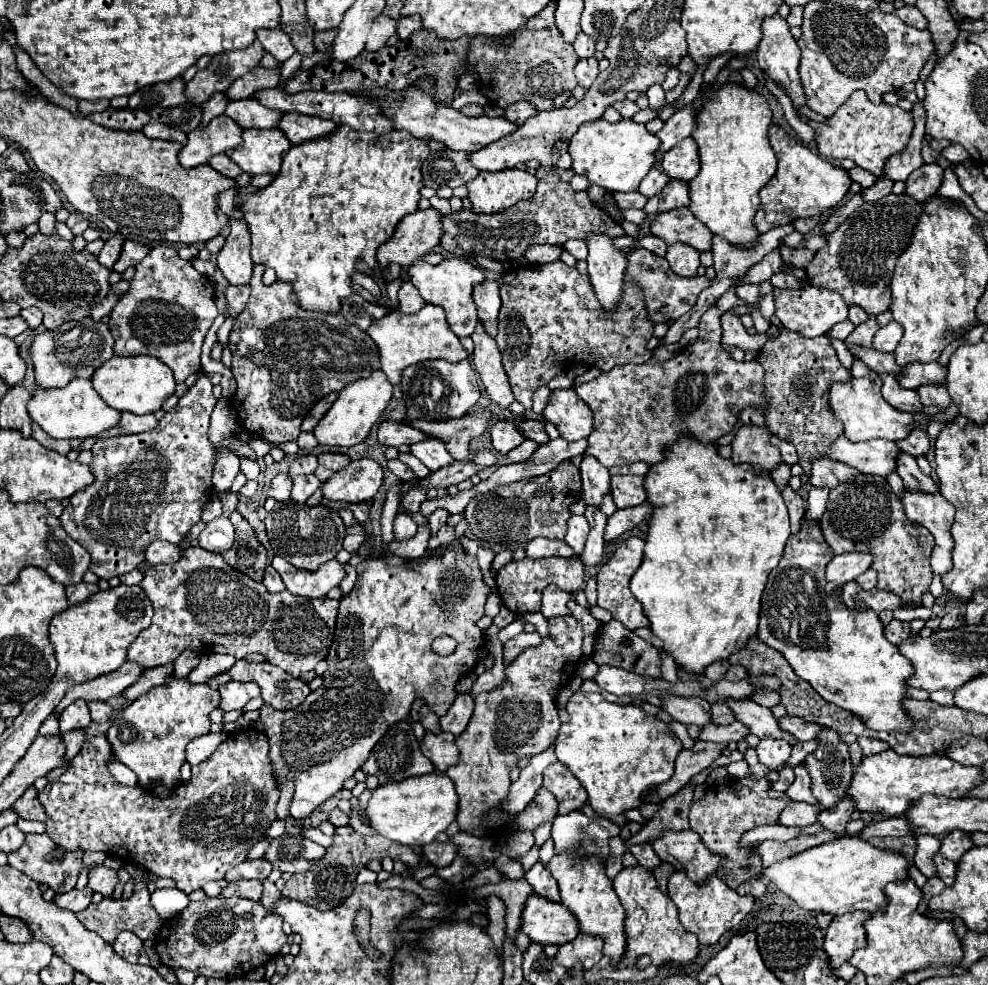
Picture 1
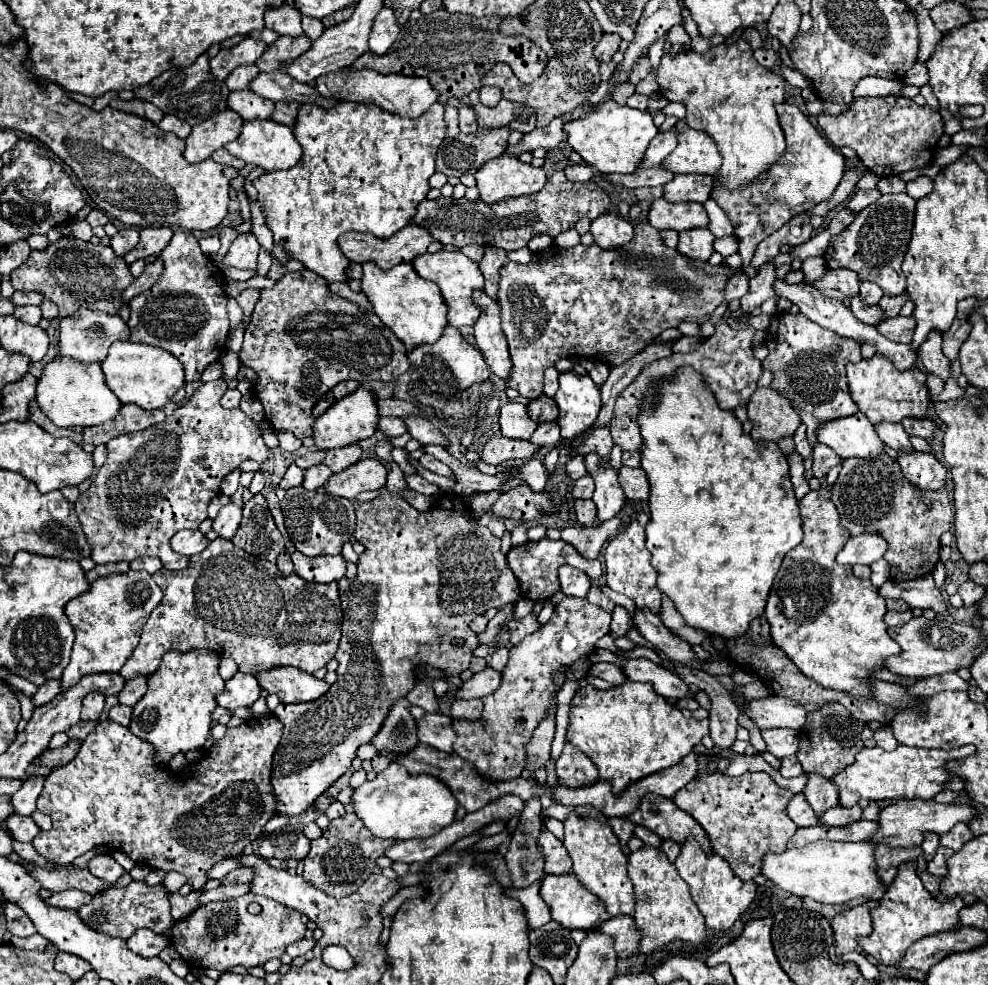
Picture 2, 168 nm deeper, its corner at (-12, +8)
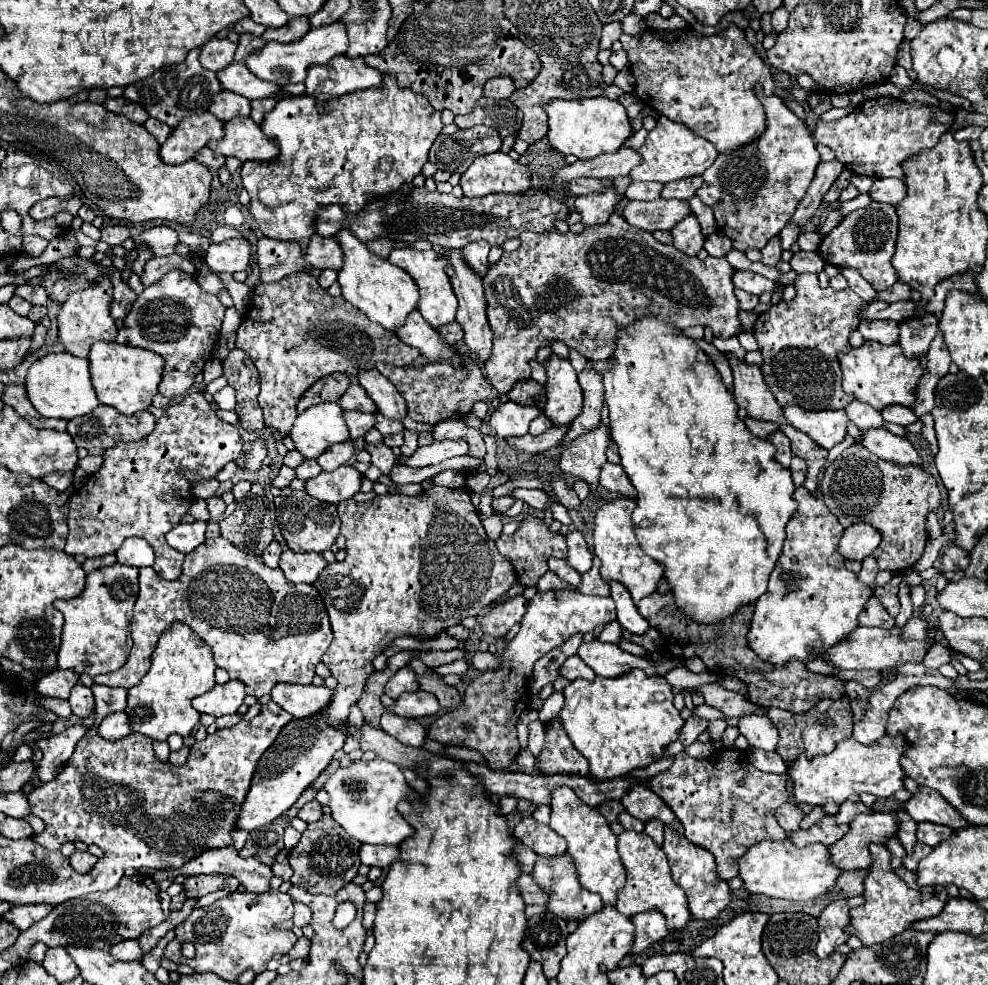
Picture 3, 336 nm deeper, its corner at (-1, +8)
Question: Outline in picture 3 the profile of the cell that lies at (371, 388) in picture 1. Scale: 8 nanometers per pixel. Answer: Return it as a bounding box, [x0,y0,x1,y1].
[290,403,350,459]

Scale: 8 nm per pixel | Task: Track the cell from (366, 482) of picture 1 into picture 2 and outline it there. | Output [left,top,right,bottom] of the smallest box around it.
[325,459,387,499]

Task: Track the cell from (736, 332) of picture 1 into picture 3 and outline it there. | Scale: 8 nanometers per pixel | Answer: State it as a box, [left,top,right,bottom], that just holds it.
[760,235,782,267]

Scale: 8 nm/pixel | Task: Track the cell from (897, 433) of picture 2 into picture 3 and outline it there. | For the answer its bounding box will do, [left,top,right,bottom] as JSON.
[844,401,884,431]

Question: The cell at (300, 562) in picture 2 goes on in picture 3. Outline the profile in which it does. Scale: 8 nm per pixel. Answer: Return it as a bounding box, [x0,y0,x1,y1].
[280,549,326,583]

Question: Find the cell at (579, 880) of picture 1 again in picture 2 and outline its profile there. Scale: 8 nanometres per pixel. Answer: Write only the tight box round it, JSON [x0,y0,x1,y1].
[563,805,633,917]

